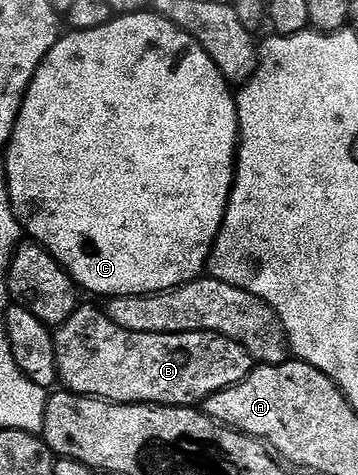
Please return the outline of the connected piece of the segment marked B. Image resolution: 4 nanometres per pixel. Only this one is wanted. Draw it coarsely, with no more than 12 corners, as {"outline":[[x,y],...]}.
{"outline":[[81,304],[55,330],[69,393],[199,406],[250,351],[217,333],[139,333]]}

